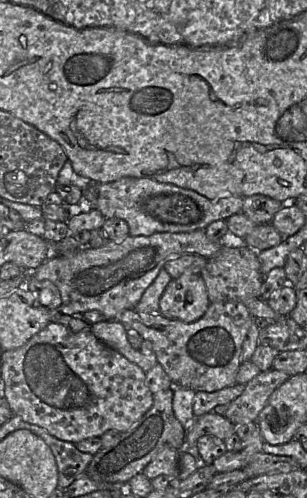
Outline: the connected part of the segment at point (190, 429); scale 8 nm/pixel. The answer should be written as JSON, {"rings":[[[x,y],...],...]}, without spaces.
{"rings":[[[208,412],[195,417],[186,427],[185,442],[188,444],[196,444],[198,439],[205,435],[224,440],[233,432],[235,432],[235,425],[226,417]]]}

